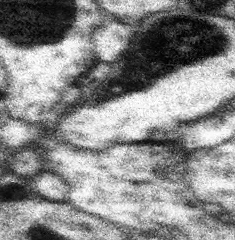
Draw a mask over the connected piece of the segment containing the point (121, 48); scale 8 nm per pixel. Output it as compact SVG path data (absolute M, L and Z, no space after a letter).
M102 21L102 25L92 33L98 59L109 64L118 61L128 51L134 31L136 27L122 21Z

